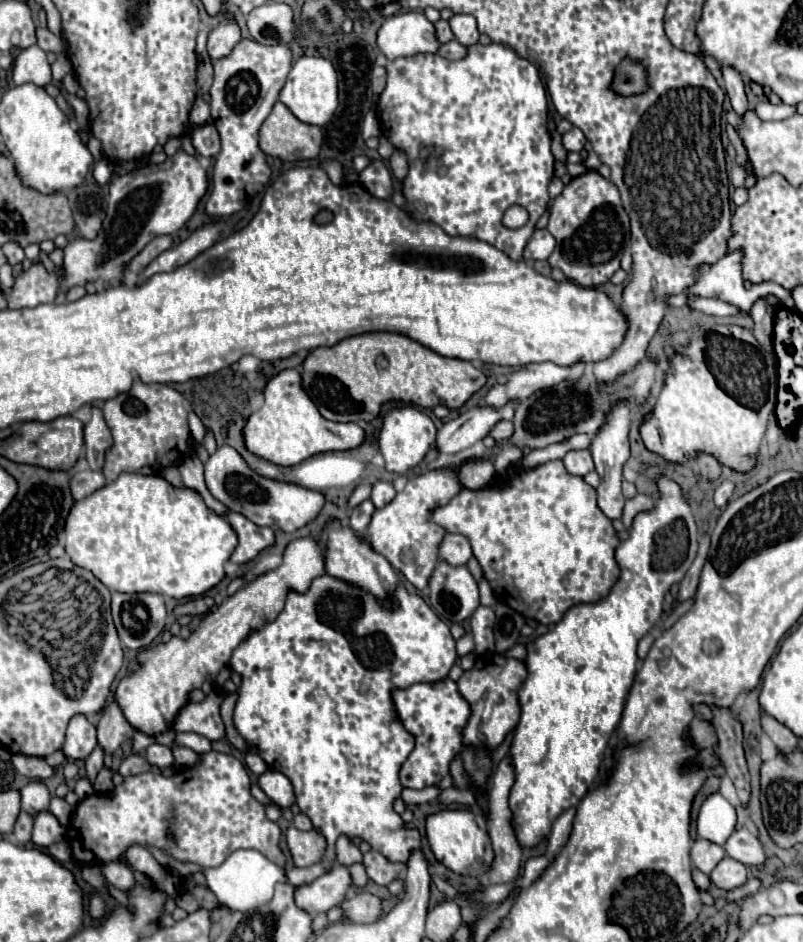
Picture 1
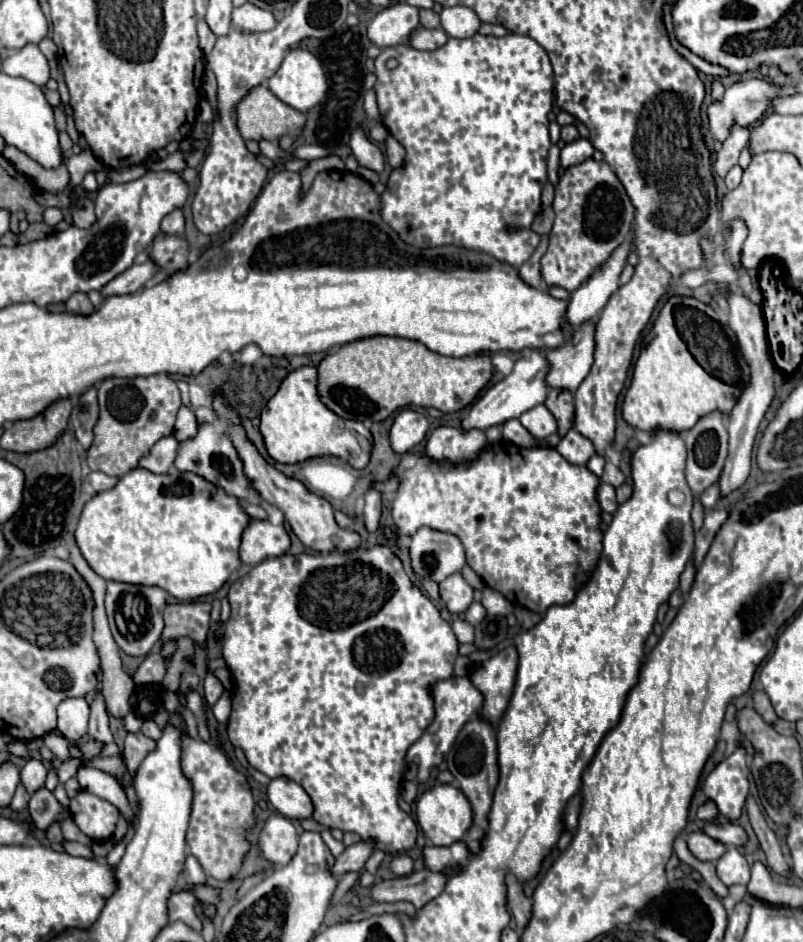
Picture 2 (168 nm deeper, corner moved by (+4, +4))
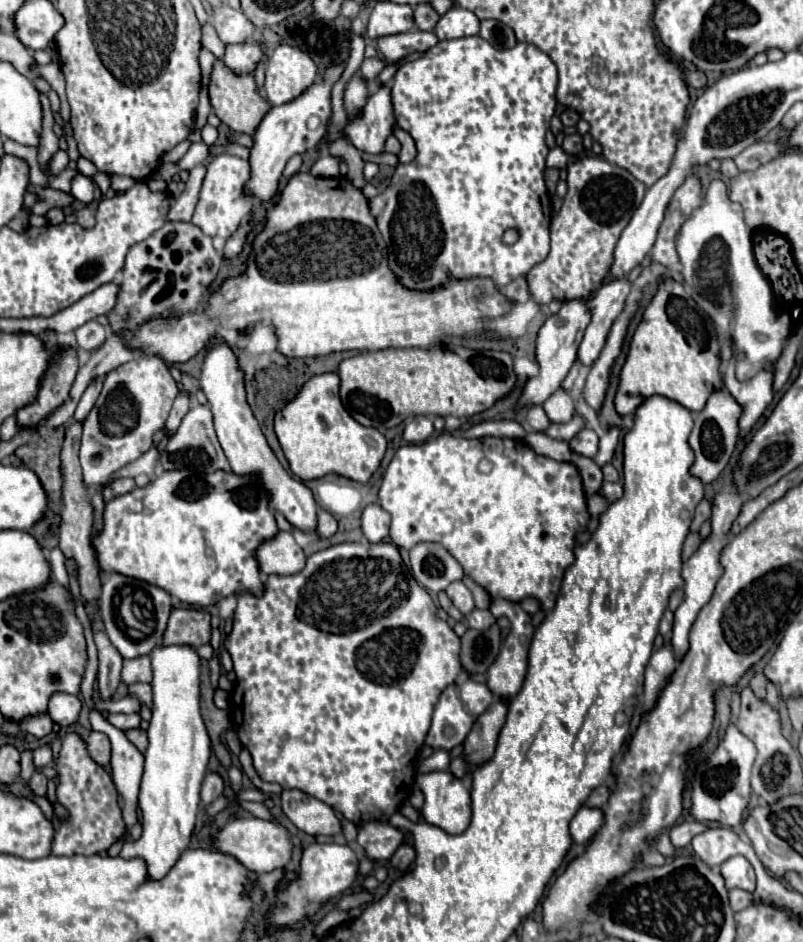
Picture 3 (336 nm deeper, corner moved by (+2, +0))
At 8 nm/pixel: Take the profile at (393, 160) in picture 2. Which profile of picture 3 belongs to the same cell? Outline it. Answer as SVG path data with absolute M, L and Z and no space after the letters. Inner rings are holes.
M395 128L395 136L399 138L401 142L401 154L399 154L399 162L401 164L409 164L415 160L415 154L417 154L417 146L415 146L415 140L401 128Z

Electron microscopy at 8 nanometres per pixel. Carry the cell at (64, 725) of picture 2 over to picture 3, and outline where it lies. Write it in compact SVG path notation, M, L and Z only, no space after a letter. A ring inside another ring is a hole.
M55 692L49 698L49 706L47 706L47 714L51 716L53 722L57 722L59 726L69 726L77 720L81 710L81 702L77 696L71 694L63 694L63 692Z

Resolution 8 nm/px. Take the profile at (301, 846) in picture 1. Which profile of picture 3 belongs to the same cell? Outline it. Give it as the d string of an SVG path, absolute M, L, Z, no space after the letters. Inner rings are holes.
M237 818L233 822L227 822L209 840L217 850L239 858L251 872L271 872L275 868L287 866L287 862L291 860L291 850L293 850L287 830L281 824L273 824L261 818Z

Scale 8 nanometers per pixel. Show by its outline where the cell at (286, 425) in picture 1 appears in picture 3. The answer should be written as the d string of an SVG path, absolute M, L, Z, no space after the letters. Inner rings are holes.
M319 374L311 378L297 398L275 416L275 432L291 470L301 480L317 480L327 474L337 474L365 484L379 468L387 450L387 440L379 430L361 426L347 414L339 398L337 374Z

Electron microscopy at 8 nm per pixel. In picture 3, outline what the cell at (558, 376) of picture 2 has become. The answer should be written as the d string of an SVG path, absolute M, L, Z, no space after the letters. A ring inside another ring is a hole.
M627 276L613 278L607 284L603 284L587 300L587 308L591 312L591 322L583 334L579 354L577 354L577 358L585 366L591 366L599 358L609 330L625 306L625 298L629 294L629 288L631 288L631 282Z

